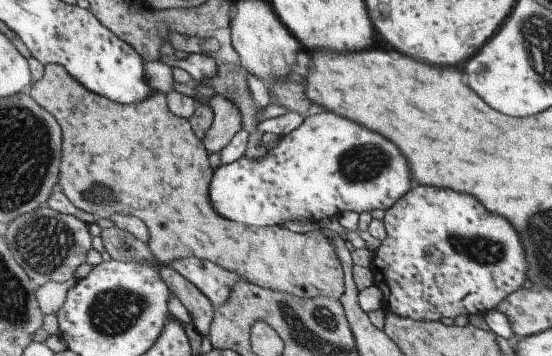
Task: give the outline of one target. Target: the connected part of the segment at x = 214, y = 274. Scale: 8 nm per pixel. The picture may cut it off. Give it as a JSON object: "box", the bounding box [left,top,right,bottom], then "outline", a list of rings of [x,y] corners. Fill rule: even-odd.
{"box":[170,257,242,308],"outline":[[[196,257],[175,260],[170,267],[192,281],[217,308],[229,299],[233,286],[242,278],[212,261]]]}

